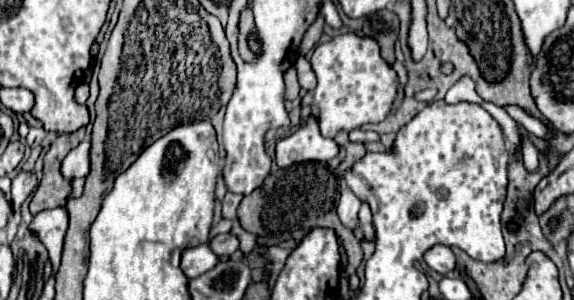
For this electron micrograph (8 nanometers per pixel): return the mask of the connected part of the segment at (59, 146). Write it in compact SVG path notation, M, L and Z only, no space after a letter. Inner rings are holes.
M86 127L78 129L76 133L58 135L56 141L50 145L48 153L44 155L44 177L36 193L32 195L32 203L30 203L30 211L34 215L44 209L64 207L70 195L70 181L60 175L60 163L66 157L66 153L84 139L84 135L86 135Z

